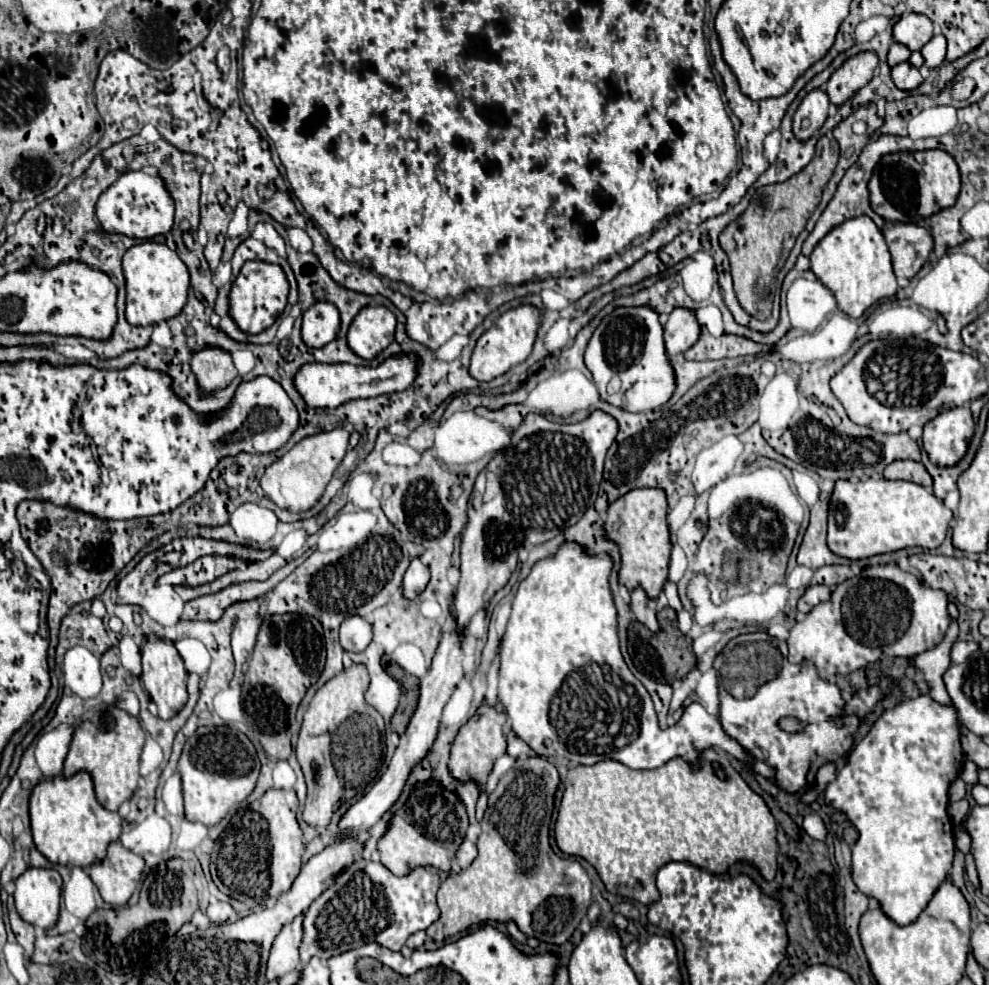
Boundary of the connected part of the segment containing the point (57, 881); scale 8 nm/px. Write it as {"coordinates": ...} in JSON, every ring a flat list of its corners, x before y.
{"coordinates":[[30,867,16,879,16,911,30,925,50,929,58,919,62,877,56,869]]}

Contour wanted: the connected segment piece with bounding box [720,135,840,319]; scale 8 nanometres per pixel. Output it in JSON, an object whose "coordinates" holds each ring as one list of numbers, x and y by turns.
{"coordinates":[[822,135,816,145,814,159,790,177,786,183,774,183,756,189,748,209,720,233,720,247,730,259,730,273,734,279,734,291,740,305,756,319,766,319,772,311,776,269,782,255,782,265,796,243,798,233,804,229,808,217,818,207,822,189,834,173,840,159,838,143,832,137]]}

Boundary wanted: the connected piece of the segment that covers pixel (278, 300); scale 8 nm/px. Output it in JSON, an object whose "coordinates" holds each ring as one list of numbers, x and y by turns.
{"coordinates":[[244,263,240,275,232,283,230,315,246,333,260,333,284,313,284,307,288,303,288,289,290,285,282,267,274,263]]}

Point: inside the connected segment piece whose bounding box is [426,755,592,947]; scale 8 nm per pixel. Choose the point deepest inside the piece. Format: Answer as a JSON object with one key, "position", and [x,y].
{"position":[516,877]}

